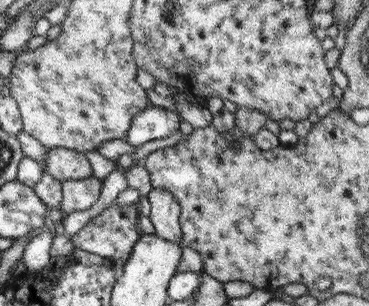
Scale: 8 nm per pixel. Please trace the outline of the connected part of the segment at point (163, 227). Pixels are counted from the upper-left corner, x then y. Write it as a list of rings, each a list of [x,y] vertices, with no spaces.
[[[152,188],[146,196],[150,204],[148,219],[154,226],[154,233],[165,240],[179,243],[182,236],[178,223],[178,202],[165,189]]]

